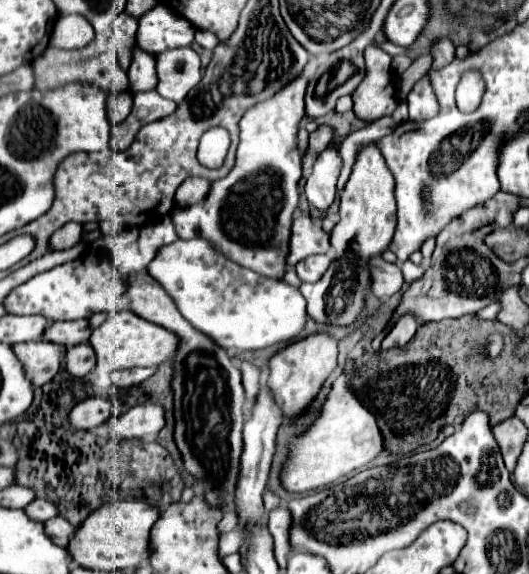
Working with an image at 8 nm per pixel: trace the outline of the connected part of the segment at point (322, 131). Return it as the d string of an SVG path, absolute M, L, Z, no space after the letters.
M321 125L317 127L311 135L309 135L309 147L307 147L307 153L303 153L303 177L309 175L317 155L323 151L323 147L327 147L327 143L331 141L331 135L333 135L333 129L327 127L327 125Z

